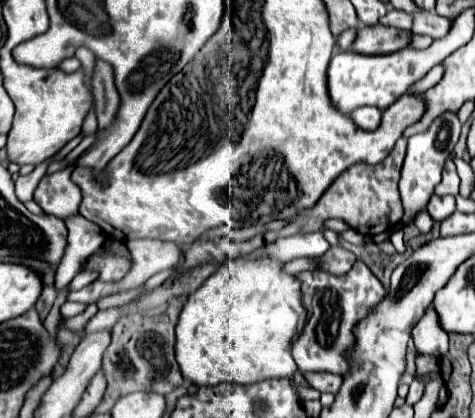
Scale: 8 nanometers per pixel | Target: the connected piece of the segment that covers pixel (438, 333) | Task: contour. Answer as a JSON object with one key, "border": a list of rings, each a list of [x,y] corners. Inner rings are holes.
{"border":[[[429,306],[423,314],[423,318],[413,328],[413,342],[419,354],[431,354],[431,356],[443,356],[449,348],[449,336],[441,328],[439,316],[433,306]]]}

